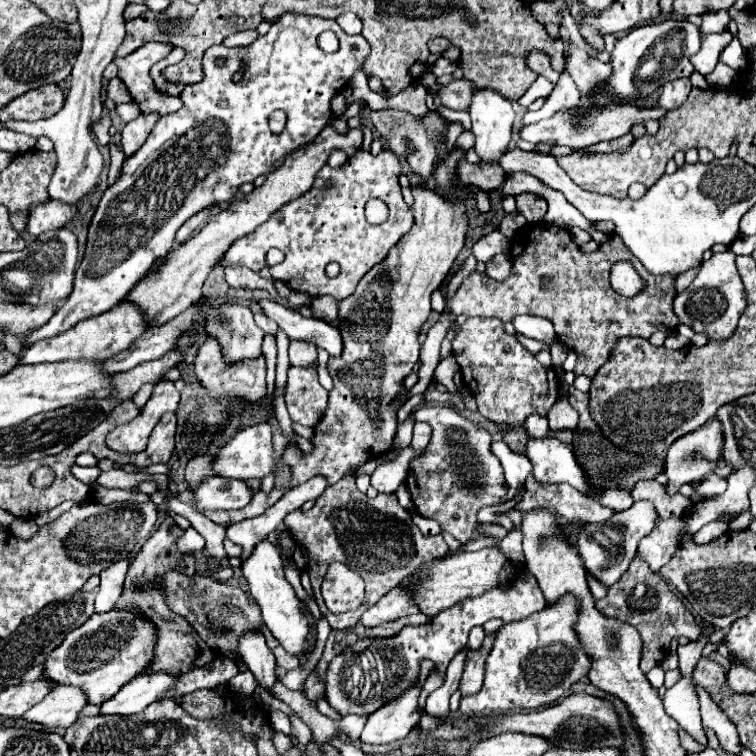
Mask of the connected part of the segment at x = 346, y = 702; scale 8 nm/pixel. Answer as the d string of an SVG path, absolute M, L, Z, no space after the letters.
M518 576L518 580L514 580L512 586L496 586L492 588L492 592L484 592L484 596L462 600L460 604L442 610L438 616L432 618L432 622L424 626L404 626L394 638L364 638L364 648L348 648L332 660L328 668L326 700L342 716L372 714L374 710L384 706L384 702L400 696L406 688L410 688L416 682L420 662L428 658L436 664L438 670L430 674L430 678L422 684L420 706L424 706L426 698L442 686L450 660L466 646L468 632L474 626L480 626L490 618L502 618L512 622L524 620L530 614L540 612L544 606L544 596L540 592L540 586L536 584L536 578L528 576L524 582L522 576Z

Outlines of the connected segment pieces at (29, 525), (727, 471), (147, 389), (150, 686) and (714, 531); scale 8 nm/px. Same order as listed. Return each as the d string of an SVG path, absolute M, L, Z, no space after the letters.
M14 518L14 522L10 524L10 532L18 538L30 538L34 536L36 530L38 530L38 524L34 522L34 518Z
M720 456L720 458L716 460L716 464L714 464L714 470L712 470L712 472L714 472L714 474L718 474L718 476L722 476L722 478L728 478L734 470L736 470L736 468Z
M144 384L140 390L136 393L133 398L133 402L140 408L142 408L148 399L151 397L154 389L154 385L152 384Z
M150 672L136 676L136 680L130 680L100 706L100 714L118 714L118 716L132 716L144 710L150 702L154 702L160 692L166 692L174 686L174 676L166 672Z
M712 522L712 524L706 524L704 528L700 528L700 532L696 532L692 536L692 542L696 542L696 544L708 544L708 542L720 538L724 532L728 532L728 524L724 524L724 522Z

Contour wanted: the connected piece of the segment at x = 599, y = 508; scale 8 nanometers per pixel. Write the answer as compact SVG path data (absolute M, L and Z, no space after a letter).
M530 476L526 494L516 504L516 508L528 512L544 506L556 510L564 522L604 522L608 520L608 516L614 514L612 508L596 504L596 500L582 496L582 492L576 492L576 488L572 488L570 484L536 484L534 476Z

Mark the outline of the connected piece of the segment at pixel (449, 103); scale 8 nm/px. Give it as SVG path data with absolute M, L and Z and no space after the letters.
M452 80L450 84L432 84L428 92L438 94L442 106L452 110L466 110L472 100L474 86L468 80Z

